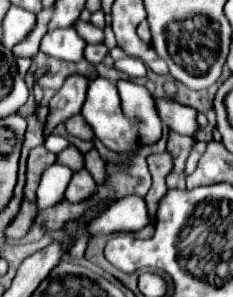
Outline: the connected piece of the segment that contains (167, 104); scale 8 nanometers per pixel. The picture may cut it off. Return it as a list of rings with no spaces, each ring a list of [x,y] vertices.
[[[155,97],[155,109],[157,109],[161,121],[171,131],[175,131],[179,135],[189,135],[189,137],[195,135],[199,125],[195,121],[197,111],[193,107],[181,105],[181,103],[177,103],[175,99],[169,99],[169,97]]]

